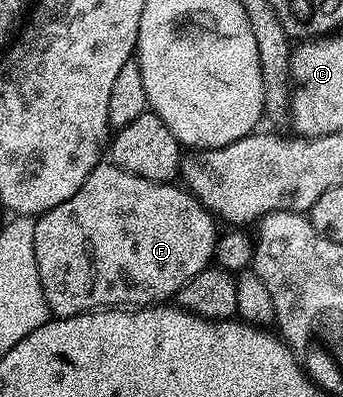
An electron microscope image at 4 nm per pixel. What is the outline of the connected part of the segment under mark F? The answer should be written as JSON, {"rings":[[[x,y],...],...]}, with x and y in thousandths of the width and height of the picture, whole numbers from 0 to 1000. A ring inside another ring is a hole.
{"rings":[[[297,406],[254,446],[254,456],[242,456],[242,466],[230,466],[224,484],[195,506],[184,506],[184,516],[160,516],[160,526],[128,531],[122,542],[105,544],[102,668],[114,668],[114,708],[125,718],[125,748],[137,748],[146,786],[172,804],[239,793],[248,783],[341,778],[356,768],[376,778],[408,778],[501,756],[516,736],[534,728],[534,718],[545,718],[545,708],[557,708],[557,698],[569,698],[569,688],[612,670],[638,599],[633,569],[638,562],[621,534],[598,524],[536,469],[504,456],[446,461],[437,451],[370,436],[359,423],[335,418],[327,406]]]}

